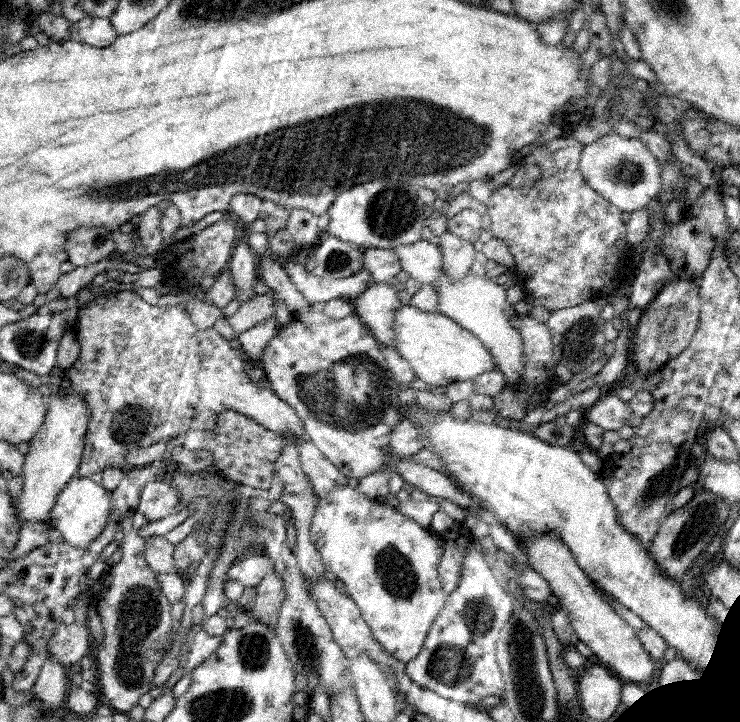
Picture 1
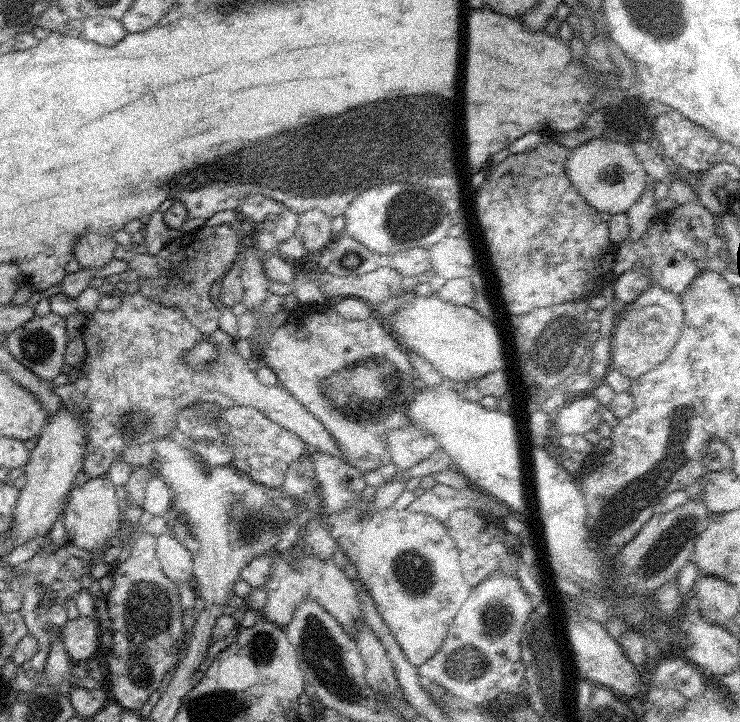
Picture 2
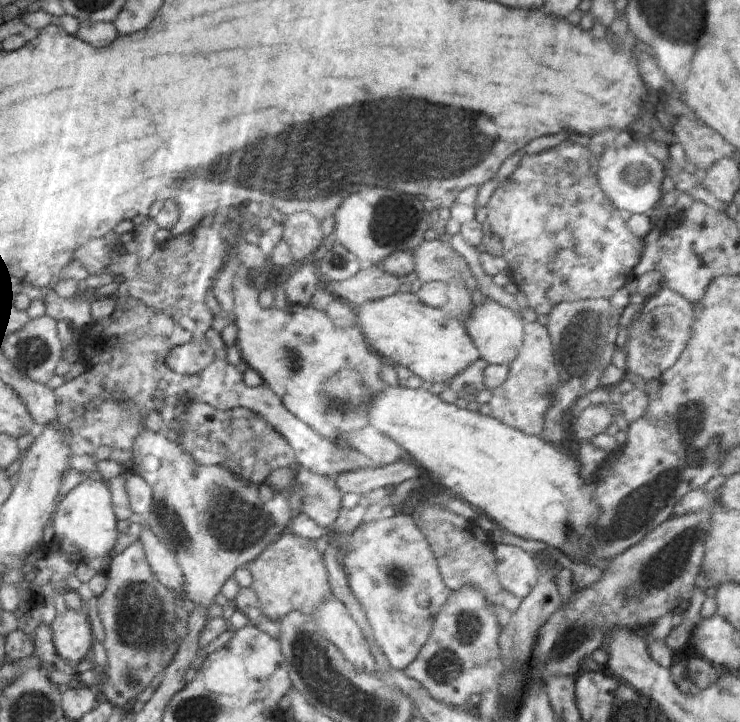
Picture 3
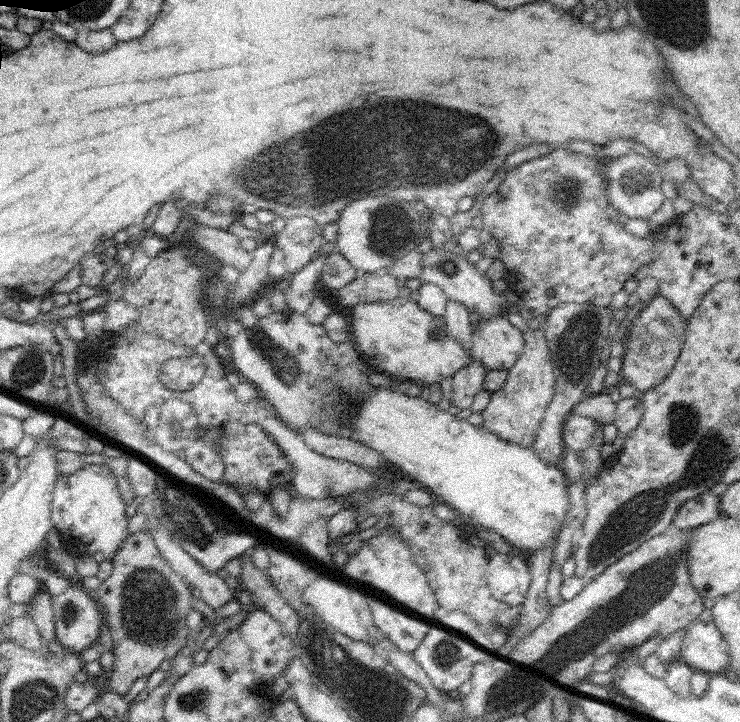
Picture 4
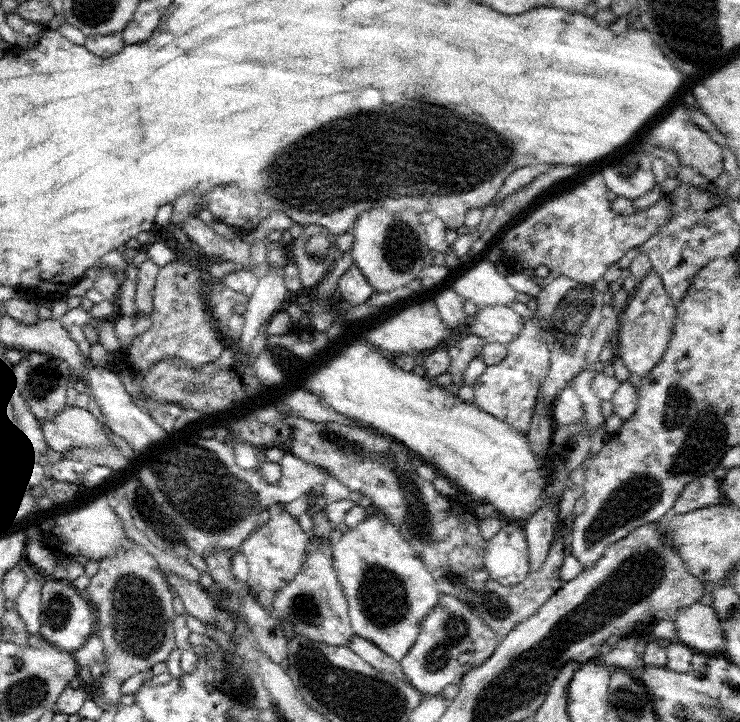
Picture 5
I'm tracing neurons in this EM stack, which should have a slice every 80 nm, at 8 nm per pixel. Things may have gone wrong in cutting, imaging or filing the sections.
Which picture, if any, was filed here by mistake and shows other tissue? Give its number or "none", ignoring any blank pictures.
none

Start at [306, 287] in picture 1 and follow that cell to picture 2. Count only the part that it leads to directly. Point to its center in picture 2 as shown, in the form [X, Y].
[374, 287]

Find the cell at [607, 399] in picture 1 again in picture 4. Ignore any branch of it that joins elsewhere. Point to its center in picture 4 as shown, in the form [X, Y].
[578, 433]

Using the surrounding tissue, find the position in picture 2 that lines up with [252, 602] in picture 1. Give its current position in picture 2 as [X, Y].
[263, 601]

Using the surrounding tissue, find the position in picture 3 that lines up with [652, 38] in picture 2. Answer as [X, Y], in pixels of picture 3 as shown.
[670, 36]

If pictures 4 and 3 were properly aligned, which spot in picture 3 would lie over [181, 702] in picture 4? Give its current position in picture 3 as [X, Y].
[175, 715]

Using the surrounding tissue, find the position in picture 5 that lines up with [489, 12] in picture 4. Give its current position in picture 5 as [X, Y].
[497, 19]

